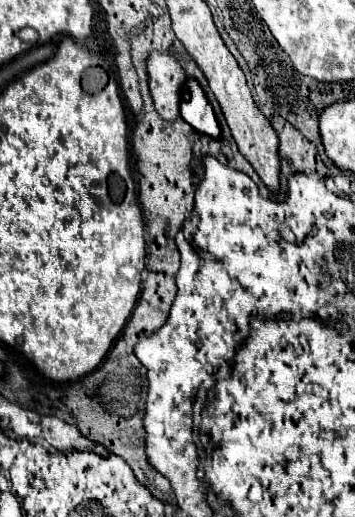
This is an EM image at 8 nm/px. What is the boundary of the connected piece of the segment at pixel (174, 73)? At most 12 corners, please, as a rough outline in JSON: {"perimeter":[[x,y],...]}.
{"perimeter":[[164,53],[148,59],[150,95],[164,121],[180,119],[186,73]]}

